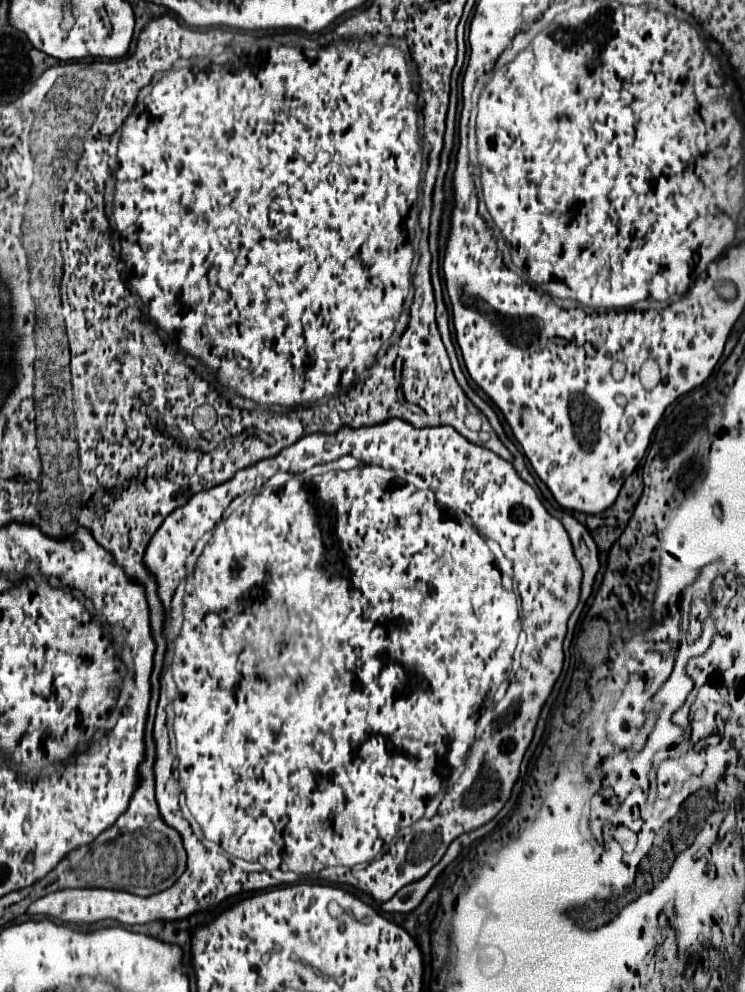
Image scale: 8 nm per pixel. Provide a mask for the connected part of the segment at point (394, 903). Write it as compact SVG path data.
M438 863L426 877L422 877L420 881L410 883L404 889L400 889L400 893L396 893L390 901L382 903L382 909L388 911L388 913L394 913L394 911L398 911L398 913L410 913L410 911L414 911L424 901L424 897L428 895L430 887L434 885L434 881L438 879L438 875L444 871L446 865L448 863Z

